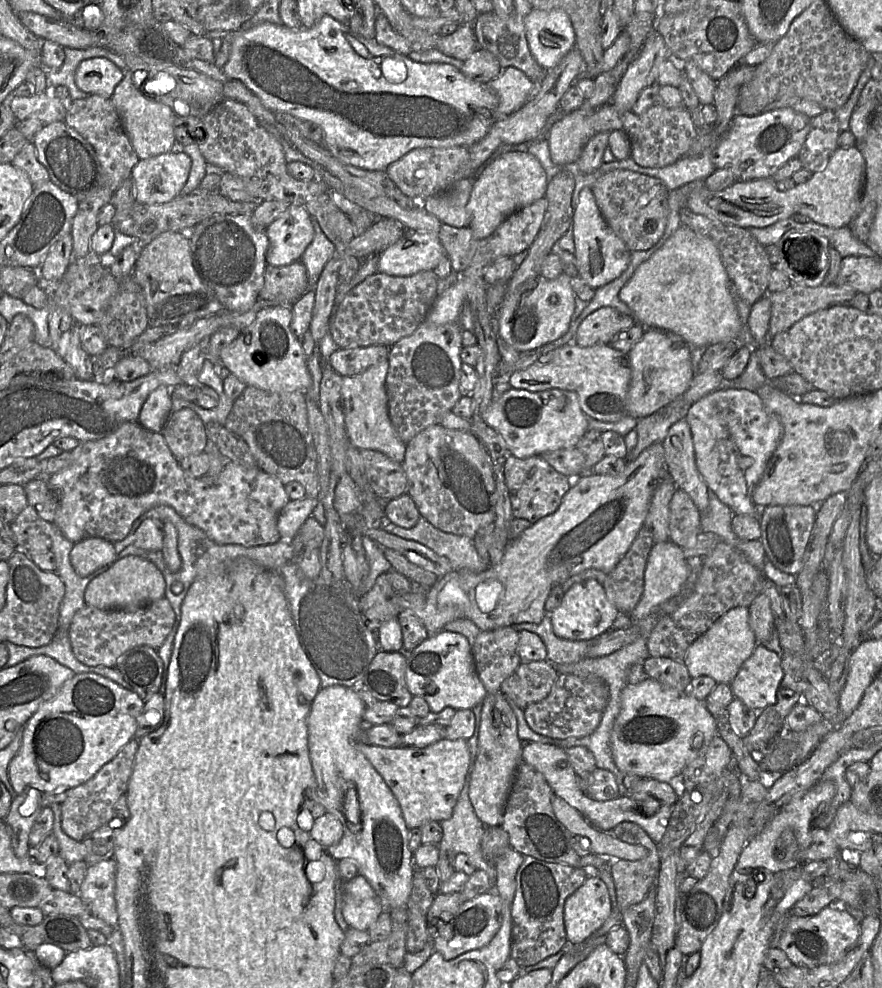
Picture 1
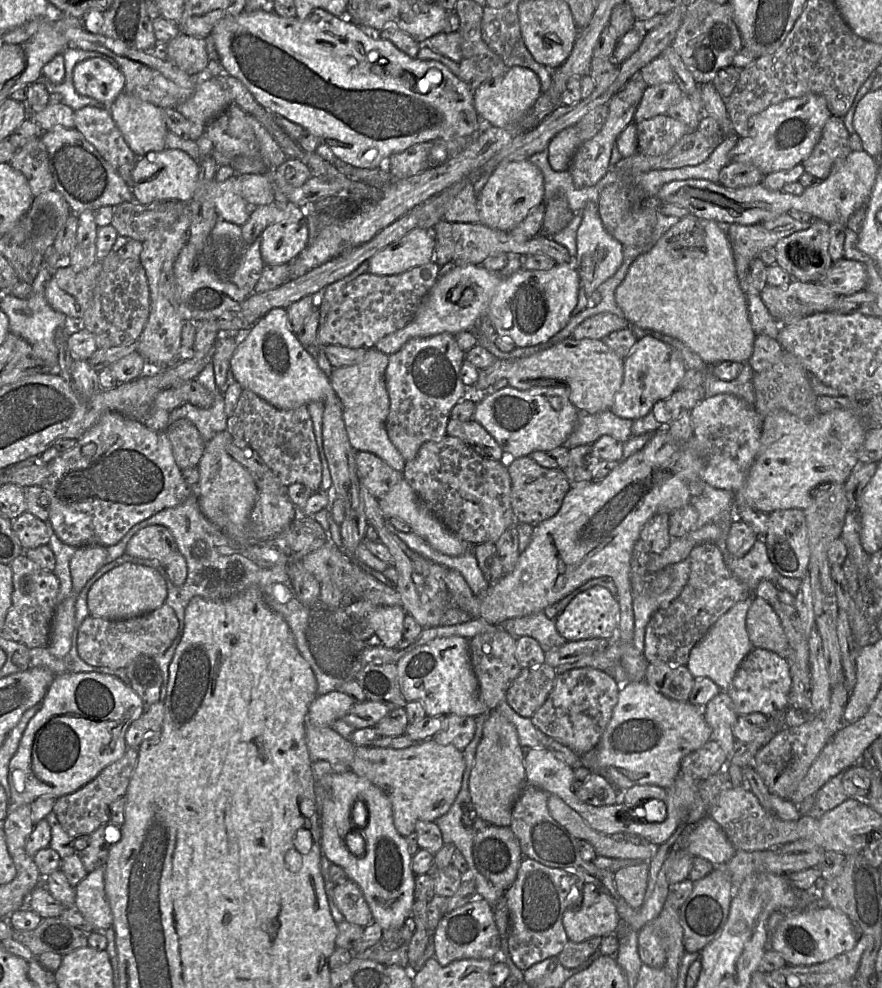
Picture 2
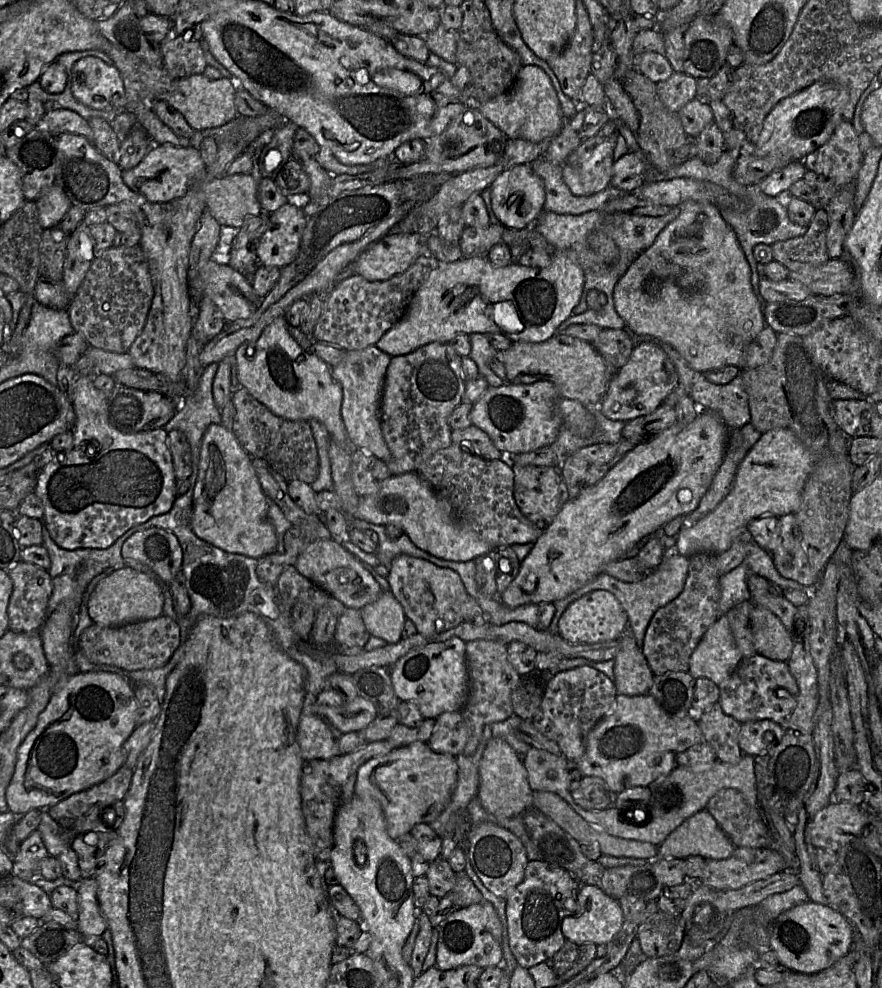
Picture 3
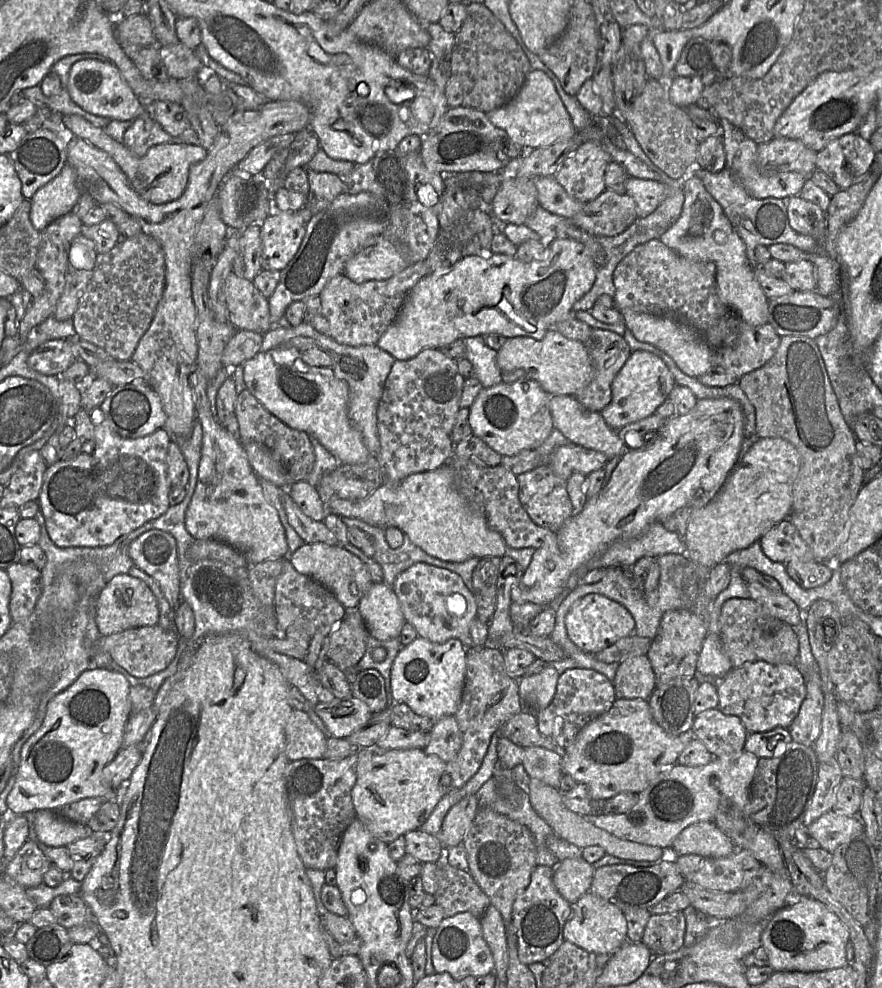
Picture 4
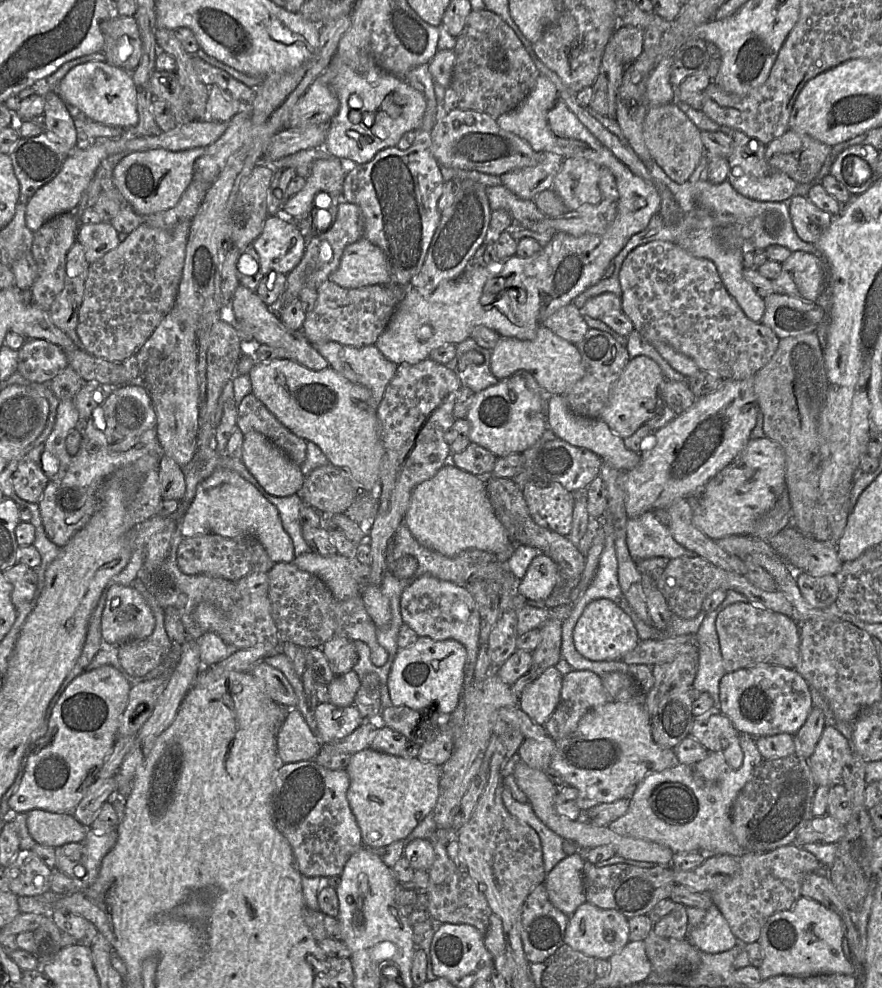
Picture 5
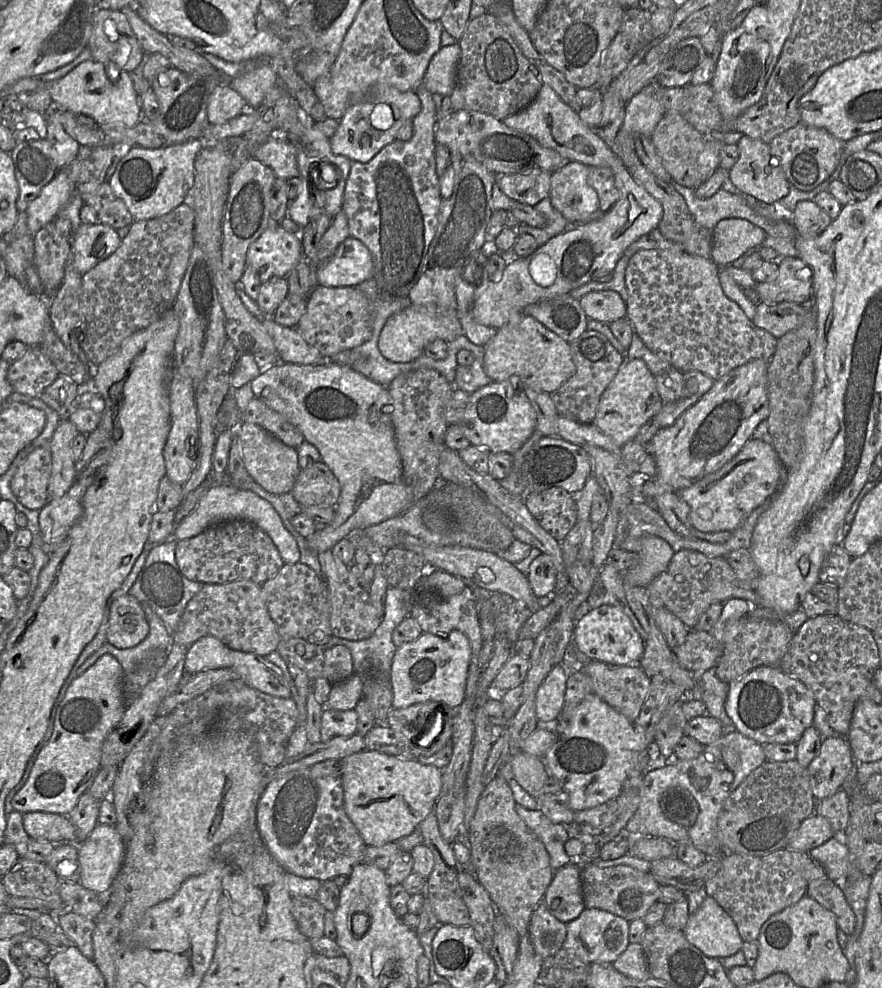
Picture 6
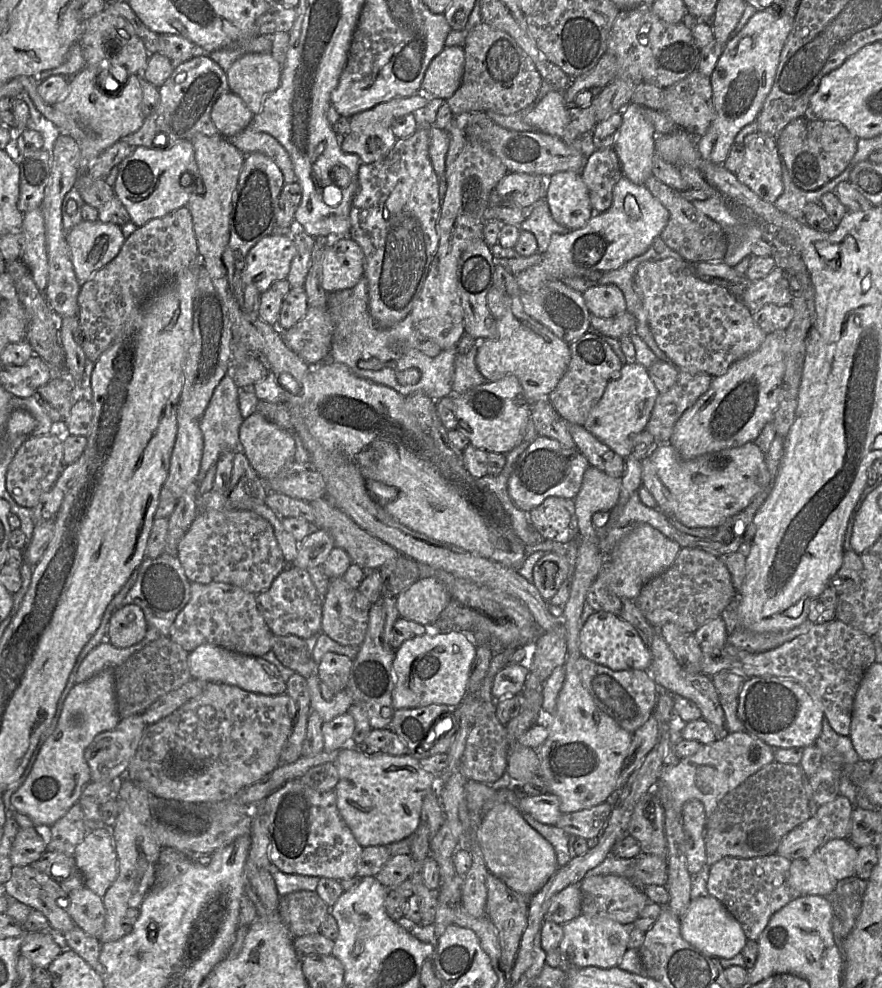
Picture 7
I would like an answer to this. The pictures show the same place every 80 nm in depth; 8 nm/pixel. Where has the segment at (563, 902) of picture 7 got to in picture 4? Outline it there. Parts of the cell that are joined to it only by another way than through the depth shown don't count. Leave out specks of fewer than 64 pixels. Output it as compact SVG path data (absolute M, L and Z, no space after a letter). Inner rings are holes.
M583 857L568 858L554 868L553 883L559 894L574 905L590 891L595 869Z

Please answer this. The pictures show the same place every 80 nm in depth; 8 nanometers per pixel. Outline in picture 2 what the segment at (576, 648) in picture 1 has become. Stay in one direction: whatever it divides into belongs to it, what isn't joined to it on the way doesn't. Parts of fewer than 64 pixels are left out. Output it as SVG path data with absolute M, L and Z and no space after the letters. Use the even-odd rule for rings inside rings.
M543 611L531 615L503 621L498 626L516 638L530 636L535 638L544 652L567 642L556 630L555 621L548 618Z

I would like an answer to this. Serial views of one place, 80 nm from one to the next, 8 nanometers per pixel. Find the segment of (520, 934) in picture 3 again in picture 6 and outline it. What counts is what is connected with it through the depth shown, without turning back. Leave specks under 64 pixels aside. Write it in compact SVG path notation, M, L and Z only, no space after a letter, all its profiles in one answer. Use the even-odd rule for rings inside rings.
M541 902L531 915L528 934L536 954L544 959L554 956L563 947L566 938L566 923L555 918L544 902Z

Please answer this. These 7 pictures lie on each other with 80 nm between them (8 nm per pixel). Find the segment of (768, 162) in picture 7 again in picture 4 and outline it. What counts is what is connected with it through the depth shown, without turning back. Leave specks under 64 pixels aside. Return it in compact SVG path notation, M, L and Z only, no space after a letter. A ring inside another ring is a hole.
M717 118L722 129L722 142L726 154L726 168L733 178L754 198L784 199L798 196L807 176L799 172L783 172L773 176L763 176L756 165L758 144L750 139L741 128L731 124L727 119Z

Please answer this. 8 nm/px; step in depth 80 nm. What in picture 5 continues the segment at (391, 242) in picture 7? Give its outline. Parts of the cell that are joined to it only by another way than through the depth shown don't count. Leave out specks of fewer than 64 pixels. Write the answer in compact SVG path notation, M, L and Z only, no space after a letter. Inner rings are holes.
M428 64L411 69L404 79L414 89L421 92L426 100L426 110L420 127L415 130L416 137L413 144L406 150L400 150L398 147L386 148L378 152L368 163L349 165L342 194L342 200L357 205L361 210L364 224L363 238L378 246L385 254L390 267L389 283L402 286L410 285L412 278L420 272L425 262L431 241L441 220L438 202L445 183L440 164L431 152L431 133L442 114L442 107L437 104L434 81Z

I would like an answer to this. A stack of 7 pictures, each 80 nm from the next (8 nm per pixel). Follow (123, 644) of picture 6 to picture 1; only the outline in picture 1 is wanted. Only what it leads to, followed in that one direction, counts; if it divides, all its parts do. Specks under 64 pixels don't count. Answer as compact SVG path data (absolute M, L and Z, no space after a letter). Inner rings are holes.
M129 555L112 563L96 576L85 591L85 604L101 610L133 610L165 596L165 579L150 561Z

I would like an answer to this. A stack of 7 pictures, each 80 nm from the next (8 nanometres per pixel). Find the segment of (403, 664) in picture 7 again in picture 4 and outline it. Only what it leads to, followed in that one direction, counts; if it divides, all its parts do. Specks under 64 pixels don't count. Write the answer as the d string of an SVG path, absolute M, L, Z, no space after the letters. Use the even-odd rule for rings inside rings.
M418 637L403 646L391 669L391 690L394 703L408 705L416 714L434 721L454 716L461 701L466 679L467 648L459 639L434 643Z

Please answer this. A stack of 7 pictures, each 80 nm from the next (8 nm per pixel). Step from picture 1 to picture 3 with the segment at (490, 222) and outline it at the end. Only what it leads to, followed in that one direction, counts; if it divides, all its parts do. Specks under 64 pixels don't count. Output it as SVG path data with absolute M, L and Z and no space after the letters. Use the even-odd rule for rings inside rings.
M528 164L516 165L502 172L489 186L492 210L500 224L508 229L529 227L544 210L545 191L542 180Z

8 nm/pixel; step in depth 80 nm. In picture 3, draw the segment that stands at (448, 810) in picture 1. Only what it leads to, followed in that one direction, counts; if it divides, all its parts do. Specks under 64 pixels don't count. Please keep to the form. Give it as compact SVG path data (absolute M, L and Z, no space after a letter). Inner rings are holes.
M302 713L297 742L304 760L329 759L341 755L337 739L317 715ZM425 742L371 758L357 771L354 793L359 798L376 799L383 810L387 833L397 839L419 823L431 823L448 806L458 781L455 756L434 752Z

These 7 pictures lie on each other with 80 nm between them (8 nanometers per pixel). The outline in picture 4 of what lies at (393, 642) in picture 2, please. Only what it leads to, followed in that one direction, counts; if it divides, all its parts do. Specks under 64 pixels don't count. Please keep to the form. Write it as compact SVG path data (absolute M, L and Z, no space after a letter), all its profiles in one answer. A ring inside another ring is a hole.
M374 582L360 600L358 611L371 637L385 641L400 638L405 618L391 587Z

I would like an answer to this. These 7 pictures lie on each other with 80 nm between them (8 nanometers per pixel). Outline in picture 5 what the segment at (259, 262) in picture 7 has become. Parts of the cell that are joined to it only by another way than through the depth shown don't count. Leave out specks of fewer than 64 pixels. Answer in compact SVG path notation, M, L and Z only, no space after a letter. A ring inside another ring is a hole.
M269 215L265 221L262 233L252 245L260 257L263 276L272 271L287 275L302 260L306 238L288 218L283 215Z

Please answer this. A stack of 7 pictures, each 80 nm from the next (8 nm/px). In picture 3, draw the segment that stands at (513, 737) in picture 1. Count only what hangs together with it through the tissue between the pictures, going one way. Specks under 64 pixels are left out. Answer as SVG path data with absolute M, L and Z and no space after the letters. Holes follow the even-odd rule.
M492 737L488 741L479 763L480 783L477 793L479 801L488 813L511 818L532 808L534 791L528 782L524 758L503 739Z

